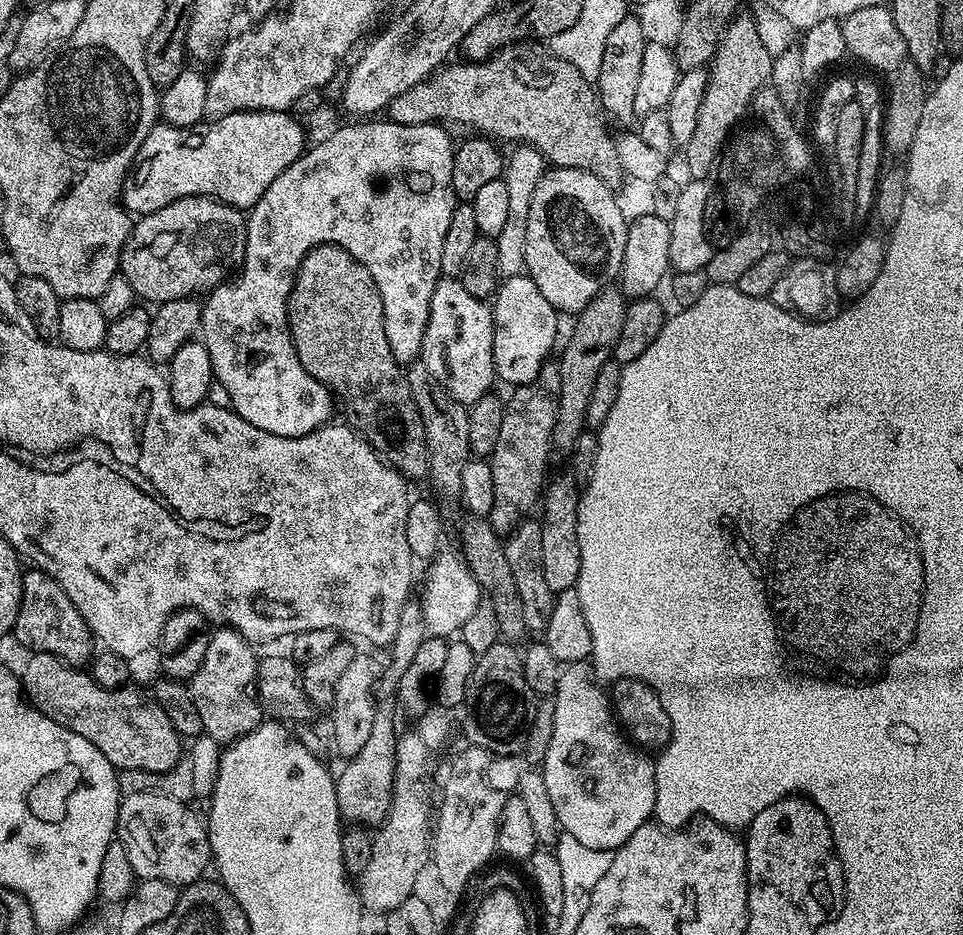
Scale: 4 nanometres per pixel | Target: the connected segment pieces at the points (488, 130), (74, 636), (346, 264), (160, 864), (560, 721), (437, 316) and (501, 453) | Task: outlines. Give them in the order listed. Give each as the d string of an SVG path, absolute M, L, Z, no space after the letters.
M517 42L515 44L507 44L504 48L500 48L497 52L485 58L485 60L470 60L467 62L459 62L460 64L452 64L448 62L439 70L432 73L428 79L418 82L418 86L410 86L410 90L405 90L403 94L398 94L398 98L394 98L387 106L386 116L393 124L405 124L406 126L414 126L415 124L434 124L444 122L444 119L453 120L456 124L469 124L472 130L483 134L497 142L503 140L516 140L517 145L537 148L545 158L549 165L557 168L577 168L583 172L594 174L600 180L605 182L613 182L612 180L621 179L622 173L620 163L618 162L618 150L613 133L608 133L609 125L606 123L606 113L600 107L600 97L594 87L594 84L582 76L568 62L564 62L562 58L558 58L549 51L547 47L539 48L536 42Z
M39 570L31 571L25 571L20 582L22 594L14 637L16 636L17 642L22 647L32 652L54 654L65 664L73 666L87 665L94 656L94 651L92 652L94 637L92 631L88 629L87 622L74 606L74 602L70 602L66 590L62 590L62 586L54 582L54 578Z
M320 244L311 248L306 258L302 258L288 296L288 329L292 332L292 345L298 362L302 362L314 379L325 384L339 403L340 400L344 403L347 423L401 476L410 480L427 477L428 443L422 414L410 394L407 375L394 358L390 342L386 342L382 298L370 270L336 244Z
M149 791L140 794L130 794L123 797L116 819L116 836L124 845L130 858L130 866L134 866L140 880L161 880L177 886L187 886L201 879L204 872L209 871L212 860L212 847L208 841L208 830L203 819L200 820L190 810L187 803L168 796L162 791Z
M587 663L566 664L559 669L554 691L554 734L550 738L550 750L546 750L542 771L563 835L578 838L578 842L590 846L590 850L612 852L624 845L634 830L653 819L656 765L651 759L647 760L643 756L645 753L622 731L613 713L609 693L599 687L603 688Z
M441 278L430 298L430 318L422 338L422 363L459 404L471 406L493 391L496 380L493 346L491 307L467 292L459 279Z
M549 362L542 366L542 370L538 370L538 378L534 378L534 382L515 385L511 389L512 397L507 397L502 431L498 433L498 442L494 445L490 457L494 502L487 514L487 520L499 534L515 531L521 521L531 513L528 511L532 507L535 509L541 499L546 487L546 477L549 475L548 452L553 451L552 431L558 414L558 398L561 390L560 365Z

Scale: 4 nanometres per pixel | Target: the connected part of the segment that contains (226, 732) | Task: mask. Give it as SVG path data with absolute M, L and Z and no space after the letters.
M217 627L208 637L202 666L198 666L188 684L188 693L194 698L194 706L198 706L198 714L202 718L203 733L216 739L221 746L250 734L266 720L266 713L256 694L258 655L252 648L255 647L234 629Z

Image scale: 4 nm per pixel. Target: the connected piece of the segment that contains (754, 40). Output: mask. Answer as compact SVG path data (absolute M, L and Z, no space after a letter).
M745 14L737 15L736 19L724 29L720 35L720 44L716 47L716 55L707 69L708 85L702 98L702 106L698 110L698 122L694 126L694 134L686 145L687 151L705 154L716 149L721 136L728 129L728 124L740 114L747 104L756 85L769 83L772 78L773 49L764 45L756 24Z

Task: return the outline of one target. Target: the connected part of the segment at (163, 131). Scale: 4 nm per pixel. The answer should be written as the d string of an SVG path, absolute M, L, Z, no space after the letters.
M291 111L282 112L231 112L217 116L207 122L201 122L189 128L175 128L172 124L158 122L146 134L146 142L136 155L132 170L124 182L122 203L129 213L137 217L162 210L178 198L187 196L210 196L221 204L232 208L250 210L266 194L266 186L282 174L299 156L304 155L304 132L300 129L301 121Z

